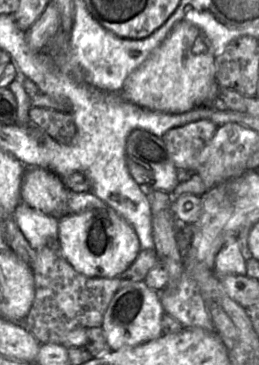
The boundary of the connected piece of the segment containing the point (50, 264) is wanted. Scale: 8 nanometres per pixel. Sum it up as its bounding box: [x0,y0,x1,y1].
[21,239,160,344]

